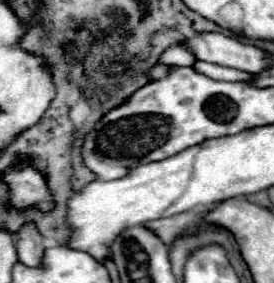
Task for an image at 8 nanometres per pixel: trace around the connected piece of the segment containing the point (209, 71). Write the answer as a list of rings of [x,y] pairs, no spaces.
[[[197,60],[191,68],[209,76],[209,78],[213,78],[213,80],[241,80],[243,82],[243,80],[251,78],[247,72],[227,68],[227,66],[219,66],[219,64],[209,64],[209,62],[203,62],[203,60]]]

